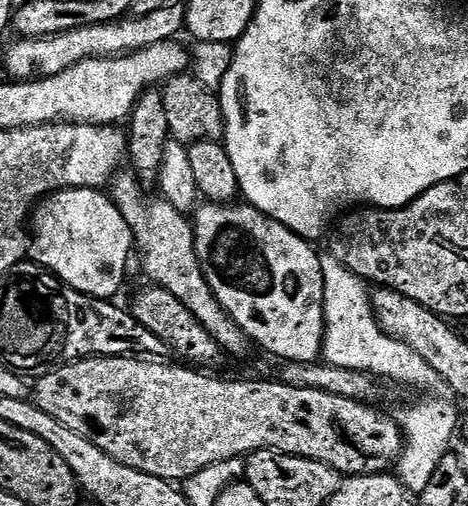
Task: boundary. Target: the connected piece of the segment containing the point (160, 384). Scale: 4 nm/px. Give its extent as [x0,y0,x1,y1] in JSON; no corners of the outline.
[32,356,404,482]

